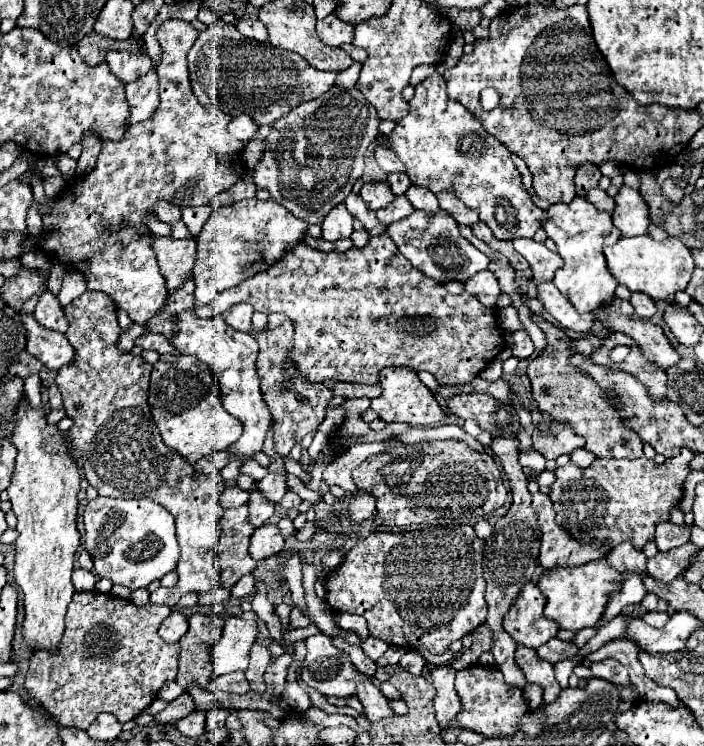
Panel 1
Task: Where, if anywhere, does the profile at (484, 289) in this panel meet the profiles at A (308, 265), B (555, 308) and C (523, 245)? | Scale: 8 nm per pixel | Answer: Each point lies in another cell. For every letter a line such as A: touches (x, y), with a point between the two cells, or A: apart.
A: touches (479, 299)
B: apart
C: apart

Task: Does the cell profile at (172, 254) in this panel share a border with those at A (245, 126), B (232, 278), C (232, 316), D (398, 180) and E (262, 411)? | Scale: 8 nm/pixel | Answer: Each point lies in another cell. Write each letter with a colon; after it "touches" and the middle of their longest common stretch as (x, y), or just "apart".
A: apart
B: touches (195, 257)
C: apart
D: apart
E: touches (182, 286)

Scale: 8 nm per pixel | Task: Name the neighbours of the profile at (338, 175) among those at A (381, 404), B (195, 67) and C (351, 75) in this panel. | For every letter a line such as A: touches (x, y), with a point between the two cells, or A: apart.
A: apart
B: touches (301, 103)
C: touches (344, 86)

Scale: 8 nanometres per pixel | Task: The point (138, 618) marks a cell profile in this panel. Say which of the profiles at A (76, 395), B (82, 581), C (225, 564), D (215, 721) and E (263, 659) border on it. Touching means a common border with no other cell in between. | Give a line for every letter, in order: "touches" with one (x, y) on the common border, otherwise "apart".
A: touches (161, 604)
B: touches (85, 590)
C: apart
D: apart
E: apart

